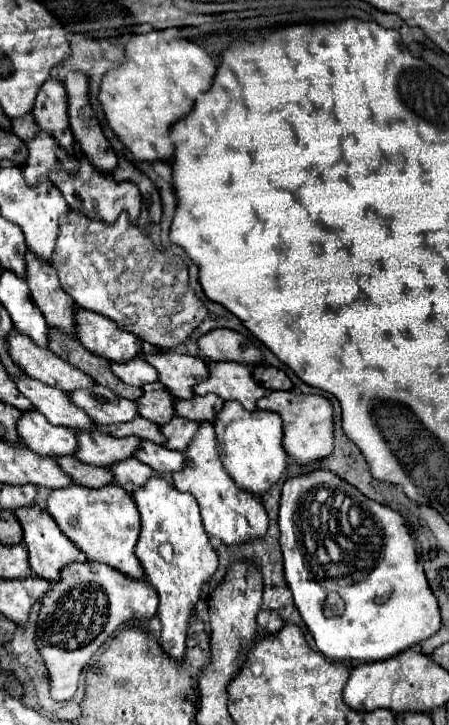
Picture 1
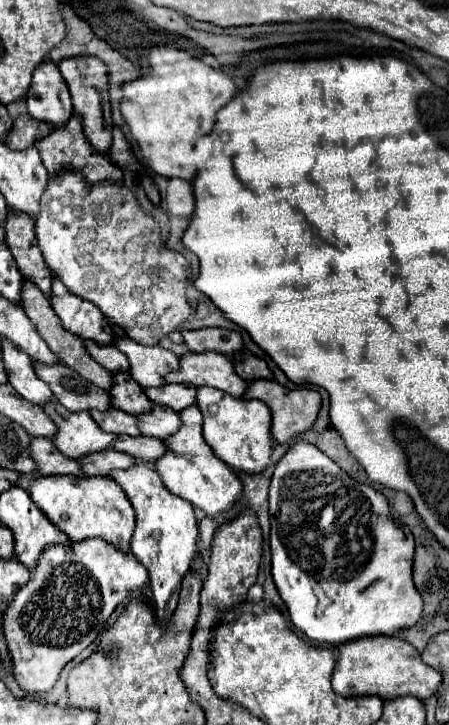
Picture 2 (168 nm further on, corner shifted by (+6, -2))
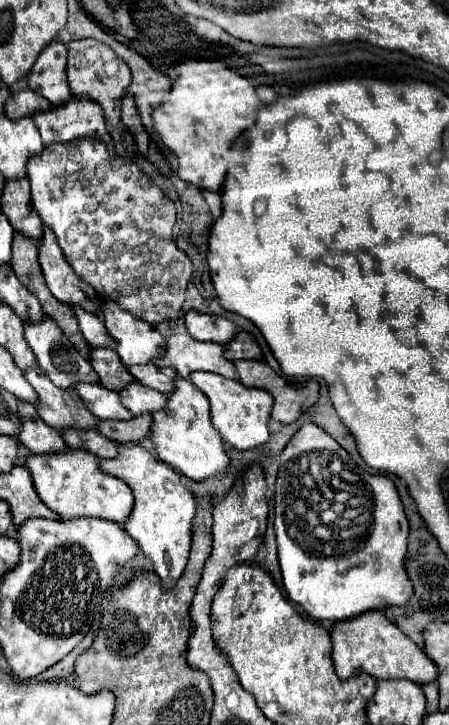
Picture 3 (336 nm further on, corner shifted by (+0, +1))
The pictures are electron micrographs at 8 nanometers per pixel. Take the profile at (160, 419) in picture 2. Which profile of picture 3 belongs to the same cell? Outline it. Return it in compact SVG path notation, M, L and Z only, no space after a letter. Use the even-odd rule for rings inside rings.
M131 383L125 387L125 391L119 393L121 403L135 415L151 415L153 411L163 411L167 405L167 397L159 391L153 391L141 383Z

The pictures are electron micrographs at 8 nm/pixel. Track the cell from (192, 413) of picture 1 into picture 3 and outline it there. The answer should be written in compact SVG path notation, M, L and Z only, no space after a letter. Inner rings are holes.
M147 363L145 367L129 367L129 373L143 385L161 391L165 395L173 393L175 389L175 381L177 381L177 373L173 369L161 369L155 367L153 363Z

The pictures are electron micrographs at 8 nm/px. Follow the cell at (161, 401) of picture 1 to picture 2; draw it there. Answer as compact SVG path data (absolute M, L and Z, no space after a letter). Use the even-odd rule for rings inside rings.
M115 372L115 386L111 386L111 406L125 410L129 414L143 414L151 410L151 400L145 396L143 388L131 378L129 372Z

